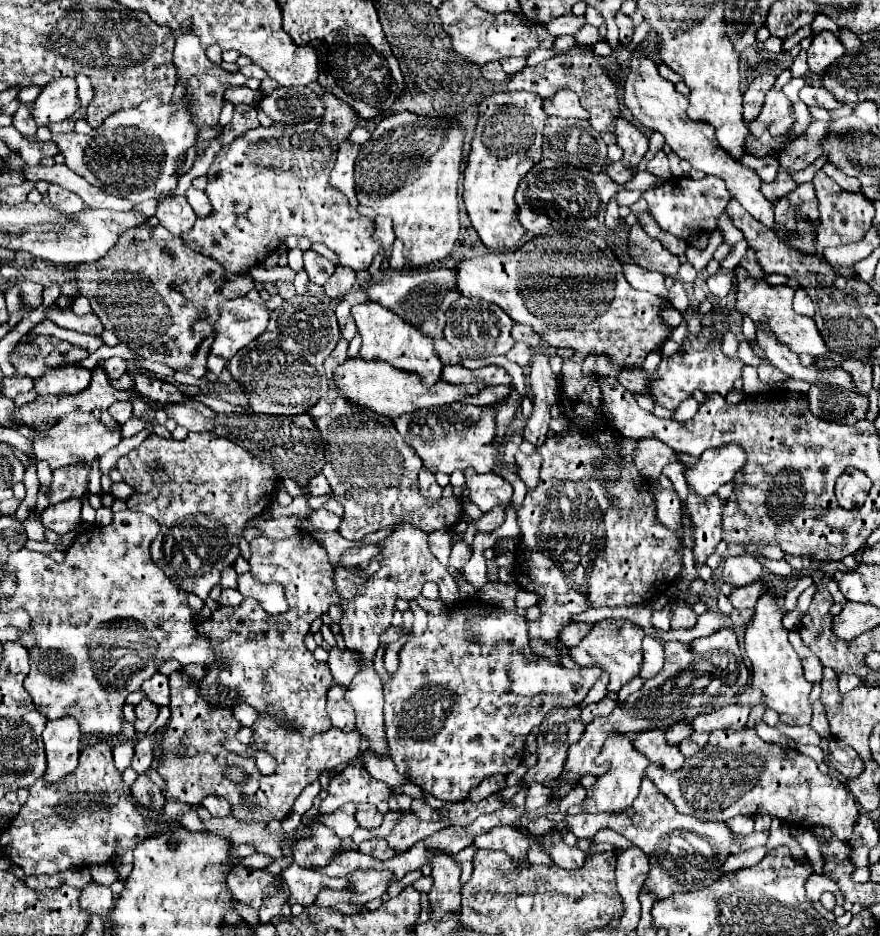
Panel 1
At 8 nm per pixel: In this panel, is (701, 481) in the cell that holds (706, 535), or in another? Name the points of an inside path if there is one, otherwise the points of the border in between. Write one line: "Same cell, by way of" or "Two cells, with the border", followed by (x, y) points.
Two cells, with the border (690, 492), (695, 492), (696, 496), (701, 496), (704, 498), (717, 494)

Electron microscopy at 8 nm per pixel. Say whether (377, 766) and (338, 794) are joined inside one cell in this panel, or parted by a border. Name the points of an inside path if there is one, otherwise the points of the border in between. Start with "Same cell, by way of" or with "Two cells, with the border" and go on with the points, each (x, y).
Two cells, with the border (363, 765), (369, 772), (369, 775), (372, 775), (379, 781), (383, 781), (392, 790)

